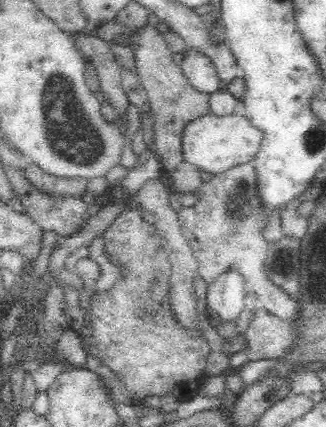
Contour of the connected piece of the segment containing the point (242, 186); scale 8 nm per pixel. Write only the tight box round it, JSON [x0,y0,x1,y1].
[177,160,297,321]

